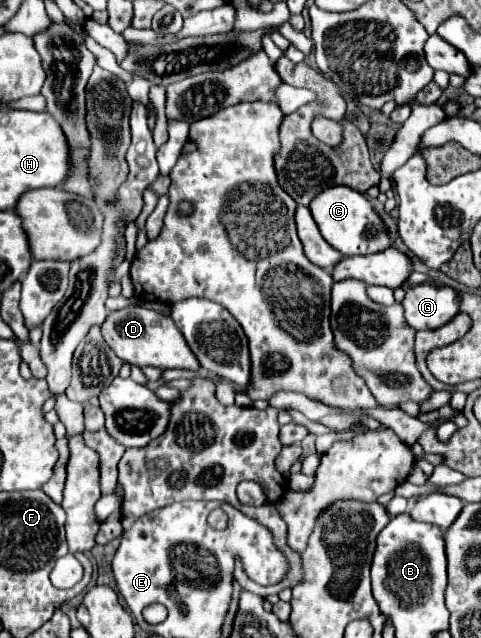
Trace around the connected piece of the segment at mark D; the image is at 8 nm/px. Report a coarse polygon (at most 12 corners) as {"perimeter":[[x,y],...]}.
{"perimeter":[[137,305],[103,337],[137,367],[201,369],[173,319]]}

